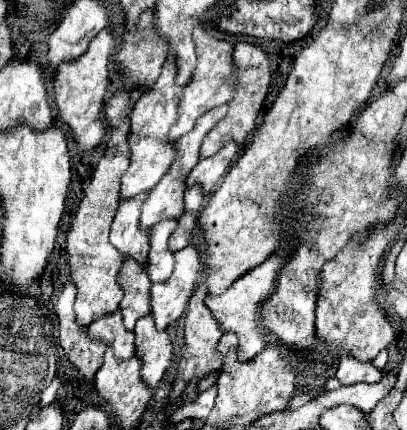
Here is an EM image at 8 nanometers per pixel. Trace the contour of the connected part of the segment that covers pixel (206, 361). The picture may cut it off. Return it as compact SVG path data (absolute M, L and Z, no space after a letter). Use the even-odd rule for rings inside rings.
M207 284L197 286L195 294L189 300L189 310L185 316L185 344L189 348L189 358L183 372L185 380L191 380L193 376L203 378L207 372L219 370L225 358L217 352L223 328L205 306L205 296Z

